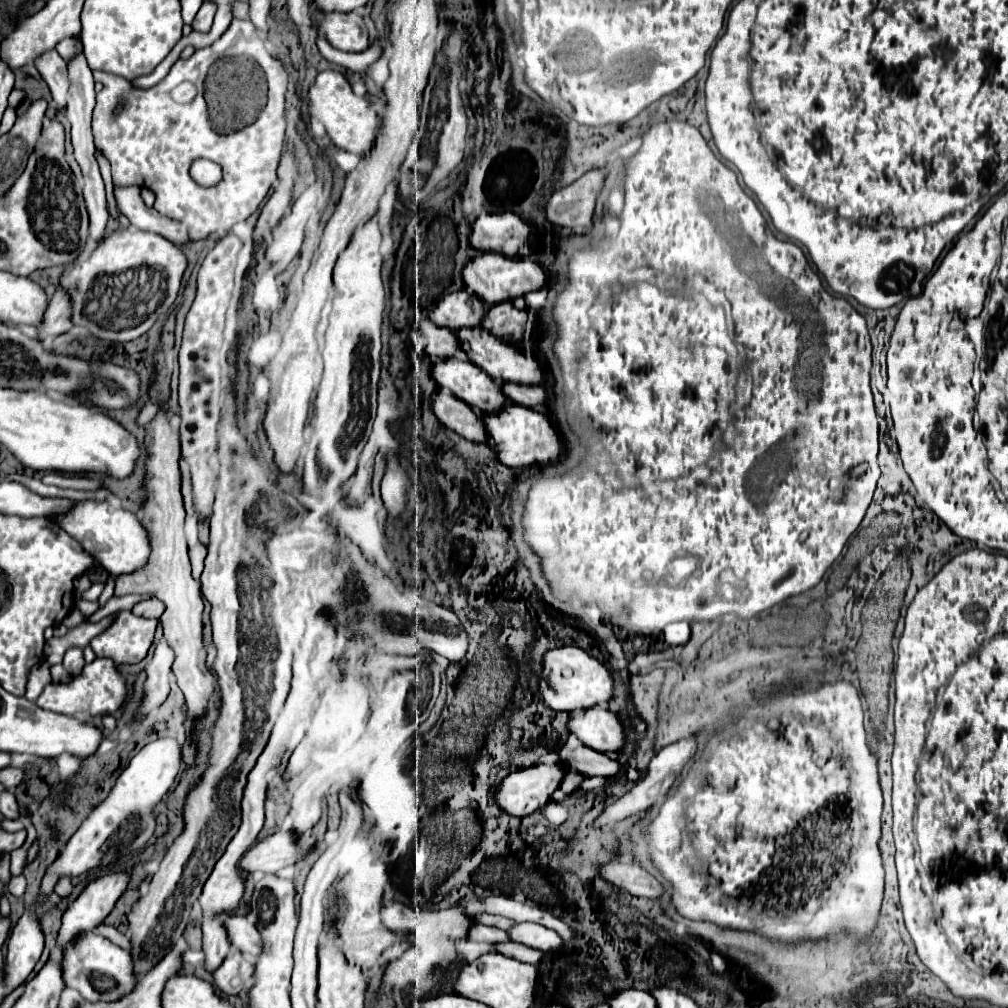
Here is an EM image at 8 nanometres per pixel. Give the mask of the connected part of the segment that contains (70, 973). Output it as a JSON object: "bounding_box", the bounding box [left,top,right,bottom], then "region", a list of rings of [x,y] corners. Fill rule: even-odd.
{"bounding_box":[62,933,138,1003],"region":[[[84,933],[70,943],[64,951],[62,969],[66,987],[80,991],[80,995],[90,1003],[118,1001],[132,993],[132,989],[138,985],[138,975],[132,967],[132,955],[98,933]]]}

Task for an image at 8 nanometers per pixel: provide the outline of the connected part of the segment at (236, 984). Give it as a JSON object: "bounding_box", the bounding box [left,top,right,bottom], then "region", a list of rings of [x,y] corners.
{"bounding_box":[214,951,254,995],"region":[[[234,951],[214,971],[214,985],[224,995],[238,995],[242,993],[242,989],[250,987],[254,969],[254,961],[248,961],[240,951]]]}

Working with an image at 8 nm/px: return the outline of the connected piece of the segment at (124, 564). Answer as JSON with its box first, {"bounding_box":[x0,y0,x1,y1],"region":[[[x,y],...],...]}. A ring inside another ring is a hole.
{"bounding_box":[58,501,150,575],"region":[[[80,501],[74,509],[58,519],[60,527],[68,531],[74,539],[84,545],[84,549],[96,557],[96,561],[110,573],[110,575],[126,575],[142,569],[150,557],[150,541],[148,531],[144,529],[142,521],[126,511],[126,509],[112,509],[106,501]]]}

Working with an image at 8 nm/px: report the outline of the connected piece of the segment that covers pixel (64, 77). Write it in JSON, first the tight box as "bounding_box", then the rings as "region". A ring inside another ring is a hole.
{"bounding_box":[34,49,70,107],"region":[[[48,49],[48,51],[44,51],[42,57],[36,57],[34,67],[48,83],[52,97],[54,97],[54,103],[58,107],[64,107],[66,99],[68,99],[68,87],[70,87],[68,73],[66,73],[66,61],[58,55],[56,49]]]}

